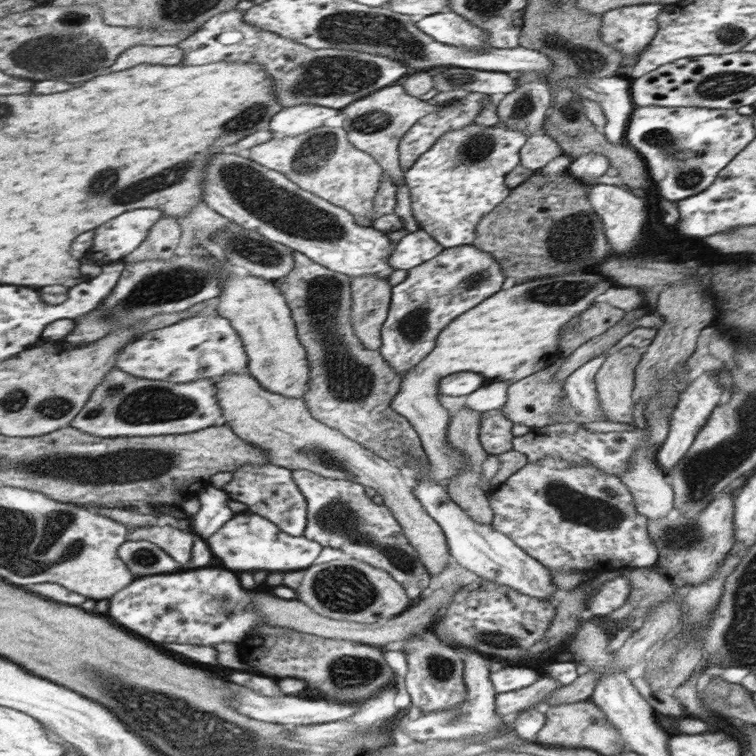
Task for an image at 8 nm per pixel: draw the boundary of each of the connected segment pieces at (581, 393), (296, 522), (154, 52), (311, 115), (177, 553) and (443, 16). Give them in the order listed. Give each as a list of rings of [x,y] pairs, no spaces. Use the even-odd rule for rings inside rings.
[[[602,351],[588,363],[582,364],[578,370],[564,380],[563,391],[570,403],[578,409],[579,420],[582,423],[608,420],[598,402],[595,374],[605,363],[609,352]]]
[[[242,465],[235,473],[234,480],[226,485],[226,491],[233,500],[241,500],[260,516],[273,520],[278,526],[294,536],[304,536],[308,528],[308,500],[291,468],[268,465]]]
[[[134,46],[120,56],[118,62],[114,64],[112,72],[120,70],[130,70],[140,64],[166,64],[166,66],[176,66],[181,64],[186,57],[186,50],[176,46]]]
[[[300,104],[300,106],[284,108],[280,114],[277,114],[273,118],[270,130],[276,134],[275,138],[300,136],[310,130],[322,128],[326,120],[334,118],[338,113],[336,109],[326,108],[326,106]]]
[[[148,526],[138,527],[131,530],[130,541],[150,540],[158,544],[160,548],[166,549],[178,562],[191,567],[194,559],[194,544],[196,544],[196,534],[190,534],[174,528],[174,526]]]
[[[446,10],[423,17],[416,25],[422,32],[444,44],[458,45],[466,49],[490,47],[486,42],[486,32],[454,11]]]

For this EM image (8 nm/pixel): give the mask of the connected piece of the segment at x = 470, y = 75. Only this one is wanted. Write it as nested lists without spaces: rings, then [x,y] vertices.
[[[446,67],[442,72],[431,71],[433,88],[450,92],[462,88],[482,94],[508,94],[516,89],[516,80],[506,72],[474,70],[472,68]]]

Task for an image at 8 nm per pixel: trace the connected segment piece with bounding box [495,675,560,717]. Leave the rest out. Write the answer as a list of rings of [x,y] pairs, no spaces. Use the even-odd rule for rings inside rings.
[[[542,676],[531,686],[504,692],[496,695],[495,712],[498,716],[520,712],[529,709],[530,706],[541,702],[544,697],[548,697],[552,691],[560,687],[552,678]]]

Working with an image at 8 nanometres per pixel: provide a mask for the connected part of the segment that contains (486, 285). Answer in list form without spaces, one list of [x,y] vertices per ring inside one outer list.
[[[470,245],[442,249],[428,262],[408,270],[406,279],[393,286],[392,306],[382,328],[381,355],[402,375],[422,362],[437,344],[439,336],[450,322],[472,306],[500,290],[504,272],[488,251]]]

